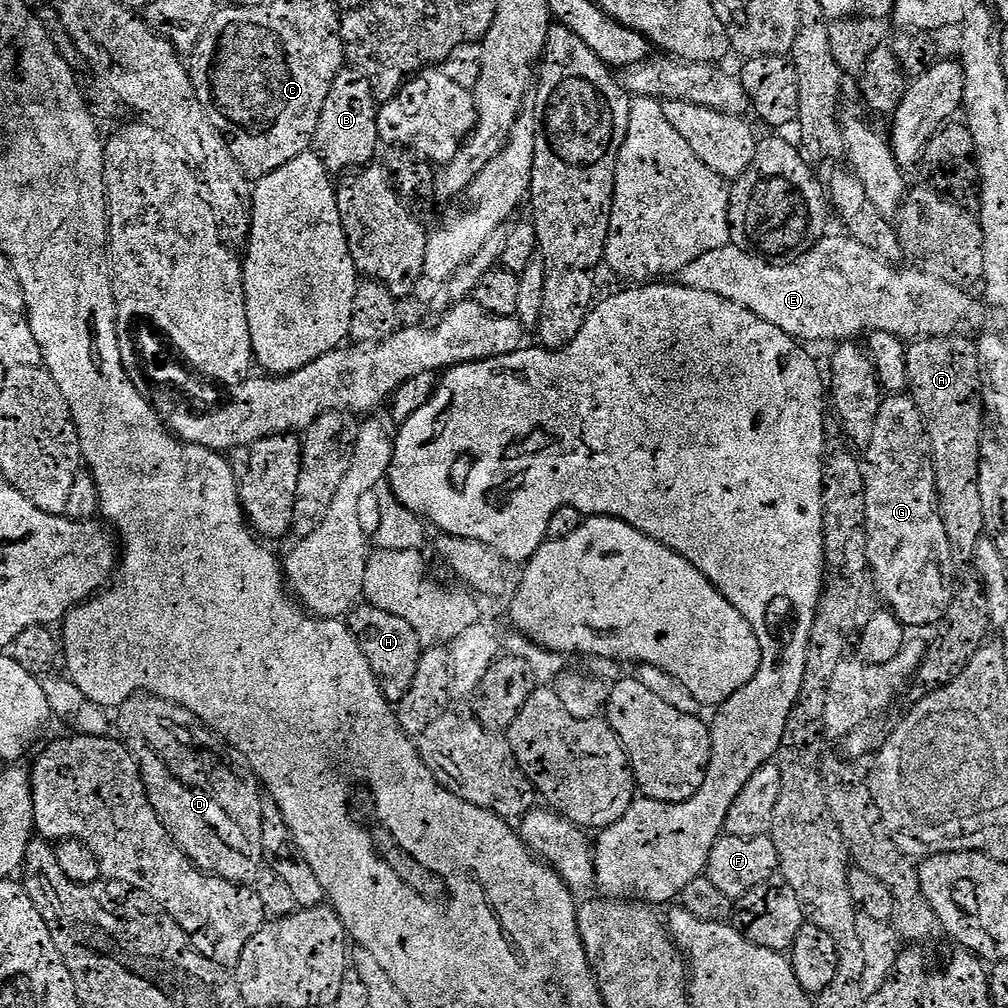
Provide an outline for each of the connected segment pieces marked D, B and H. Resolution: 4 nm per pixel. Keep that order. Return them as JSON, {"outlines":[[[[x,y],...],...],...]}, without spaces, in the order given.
{"outlines":[[[[137,694],[128,696],[126,702],[122,702],[119,708],[114,712],[114,732],[121,744],[128,749],[128,753],[136,759],[136,765],[140,771],[140,777],[144,783],[144,792],[148,796],[150,806],[156,811],[156,816],[162,822],[162,826],[172,835],[172,841],[188,855],[188,859],[196,865],[202,872],[208,873],[210,876],[217,876],[223,880],[228,880],[231,884],[251,885],[256,877],[262,871],[264,855],[262,854],[262,799],[261,789],[258,787],[255,779],[243,780],[238,773],[232,772],[232,768],[215,752],[212,748],[207,748],[202,741],[196,740],[196,728],[198,729],[198,721],[191,712],[186,709],[173,706],[169,700],[163,700],[160,696],[150,696],[147,694]]],[[[341,70],[337,72],[332,85],[324,93],[324,105],[316,123],[314,151],[329,173],[348,174],[373,163],[372,155],[376,152],[376,144],[378,145],[376,135],[378,104],[373,92],[372,85],[359,72]]],[[[365,602],[352,609],[346,623],[348,629],[355,634],[362,654],[366,654],[366,662],[370,662],[370,670],[374,670],[376,680],[380,683],[380,692],[390,702],[399,702],[409,690],[415,671],[418,669],[422,653],[418,634],[402,618],[376,609]]]]}

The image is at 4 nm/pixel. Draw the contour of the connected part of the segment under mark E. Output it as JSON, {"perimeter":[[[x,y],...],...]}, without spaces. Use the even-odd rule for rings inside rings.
{"perimeter":[[[825,234],[809,252],[801,252],[799,256],[787,262],[769,262],[758,258],[756,253],[747,252],[729,242],[726,247],[709,250],[702,258],[694,258],[690,266],[686,266],[678,274],[678,282],[690,290],[706,290],[706,294],[718,294],[718,298],[726,298],[778,326],[795,340],[832,340],[831,342],[848,342],[859,332],[871,334],[885,332],[899,336],[905,342],[917,338],[933,336],[955,336],[960,328],[972,316],[972,300],[959,284],[942,282],[942,278],[934,278],[934,274],[919,272],[911,266],[897,266],[887,262],[874,250],[862,246],[852,236]]]}

